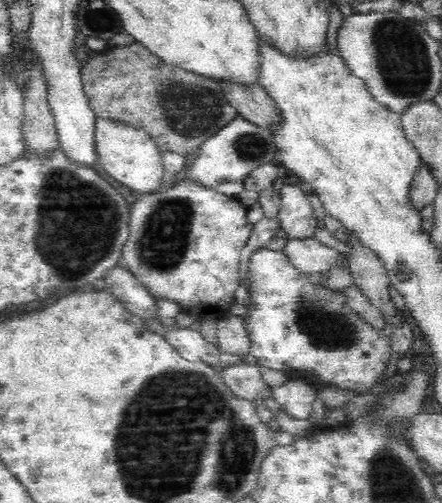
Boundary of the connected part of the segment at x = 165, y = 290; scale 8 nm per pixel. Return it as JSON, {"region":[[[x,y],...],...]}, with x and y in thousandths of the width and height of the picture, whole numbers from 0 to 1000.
{"region":[[[412,358],[391,374],[362,378],[330,386],[317,392],[303,408],[299,408],[294,423],[294,467],[278,487],[278,505],[274,515],[285,525],[285,531],[299,541],[299,547],[321,563],[333,579],[353,596],[378,594],[391,598],[410,610],[410,618],[448,632],[466,636],[493,636],[502,626],[516,624],[518,610],[532,600],[532,583],[545,563],[541,553],[543,543],[543,499],[557,491],[557,483],[575,463],[572,445],[557,433],[561,412],[543,402],[541,394],[514,390],[493,384],[484,374],[462,374],[450,364]]]}

